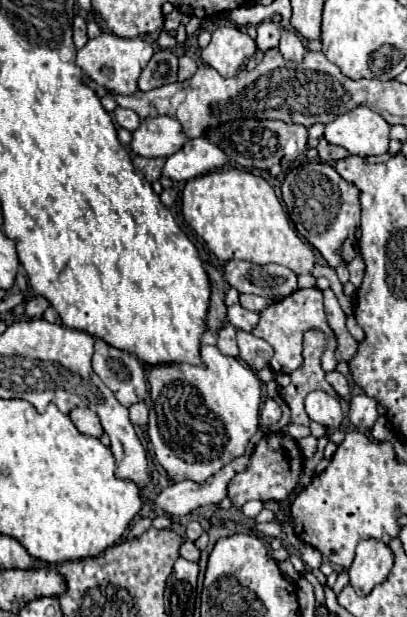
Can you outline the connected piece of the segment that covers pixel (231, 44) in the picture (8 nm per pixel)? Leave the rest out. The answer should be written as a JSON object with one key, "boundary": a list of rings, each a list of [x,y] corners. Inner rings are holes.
{"boundary":[[[218,26],[212,32],[210,44],[202,50],[202,60],[224,76],[242,72],[256,52],[256,42],[236,26]]]}

